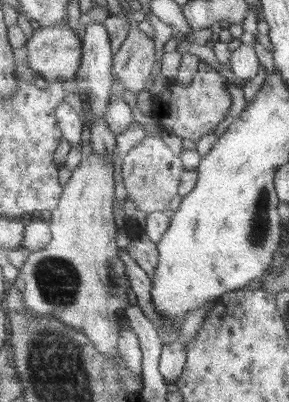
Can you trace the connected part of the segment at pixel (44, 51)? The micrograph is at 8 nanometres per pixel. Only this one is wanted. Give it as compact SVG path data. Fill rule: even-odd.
M40 27L33 31L26 45L28 49L28 67L33 69L50 83L73 82L82 67L82 38L70 27Z

